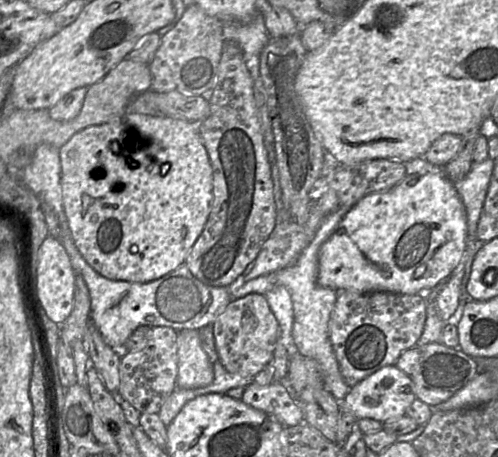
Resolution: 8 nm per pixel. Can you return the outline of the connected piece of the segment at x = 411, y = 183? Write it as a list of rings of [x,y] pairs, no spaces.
[[[442,169],[405,175],[393,187],[371,193],[355,203],[335,231],[321,245],[317,282],[335,291],[360,293],[383,291],[397,294],[422,294],[448,277],[461,262],[467,243],[465,207]]]

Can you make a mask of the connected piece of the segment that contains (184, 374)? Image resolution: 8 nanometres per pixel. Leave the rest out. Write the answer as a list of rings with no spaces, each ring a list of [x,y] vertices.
[[[199,330],[178,332],[178,372],[176,386],[184,389],[209,385],[214,378],[213,365],[205,353]]]

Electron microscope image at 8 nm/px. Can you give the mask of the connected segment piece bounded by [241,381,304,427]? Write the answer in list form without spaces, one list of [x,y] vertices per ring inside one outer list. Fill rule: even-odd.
[[[255,382],[245,387],[241,400],[277,419],[284,427],[304,422],[303,411],[283,382],[261,386]]]

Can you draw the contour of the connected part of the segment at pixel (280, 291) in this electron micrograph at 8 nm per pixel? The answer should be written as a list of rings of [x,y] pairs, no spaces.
[[[276,286],[265,295],[269,307],[278,321],[280,338],[288,351],[288,364],[292,355],[298,352],[292,339],[293,308],[289,292],[284,286]]]

